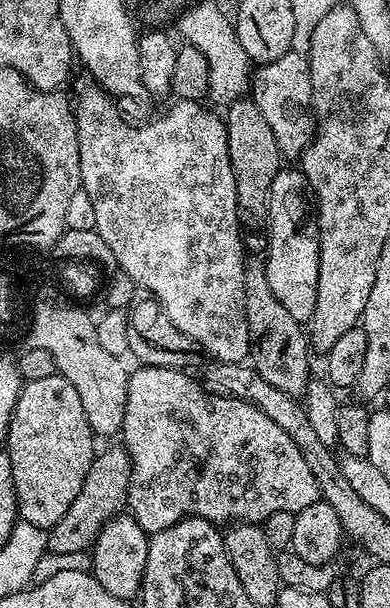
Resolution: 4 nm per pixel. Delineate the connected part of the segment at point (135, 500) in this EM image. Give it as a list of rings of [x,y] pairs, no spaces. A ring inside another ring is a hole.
[[[139,365],[137,369],[129,371],[128,396],[124,404],[124,424],[120,431],[120,442],[125,446],[132,464],[128,496],[126,497],[128,510],[148,536],[160,532],[164,528],[172,528],[172,524],[176,524],[184,517],[203,518],[215,524],[223,524],[222,522],[226,522],[225,524],[239,522],[261,524],[268,516],[272,516],[276,512],[298,514],[304,508],[308,508],[308,504],[319,501],[316,476],[312,476],[308,463],[304,461],[304,456],[300,456],[300,448],[296,448],[296,444],[292,444],[292,436],[288,436],[288,432],[284,432],[284,428],[280,428],[275,422],[268,420],[268,416],[264,416],[264,412],[260,412],[260,408],[256,408],[244,400],[207,394],[195,379],[193,382],[186,375],[189,373],[182,368]]]

